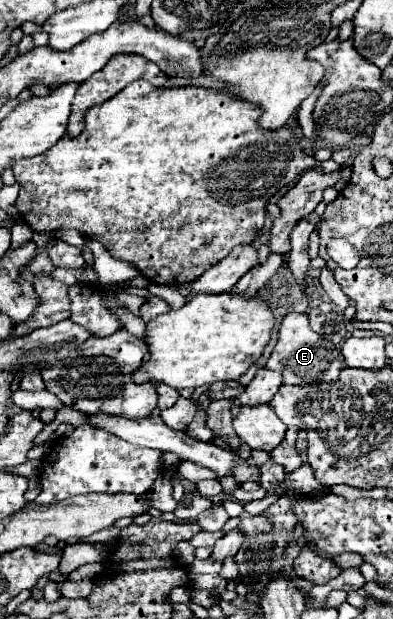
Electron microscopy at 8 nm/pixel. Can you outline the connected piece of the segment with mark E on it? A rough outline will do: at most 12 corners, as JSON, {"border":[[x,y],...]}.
{"border":[[288,313],[266,363],[284,385],[332,383],[340,347]]}

